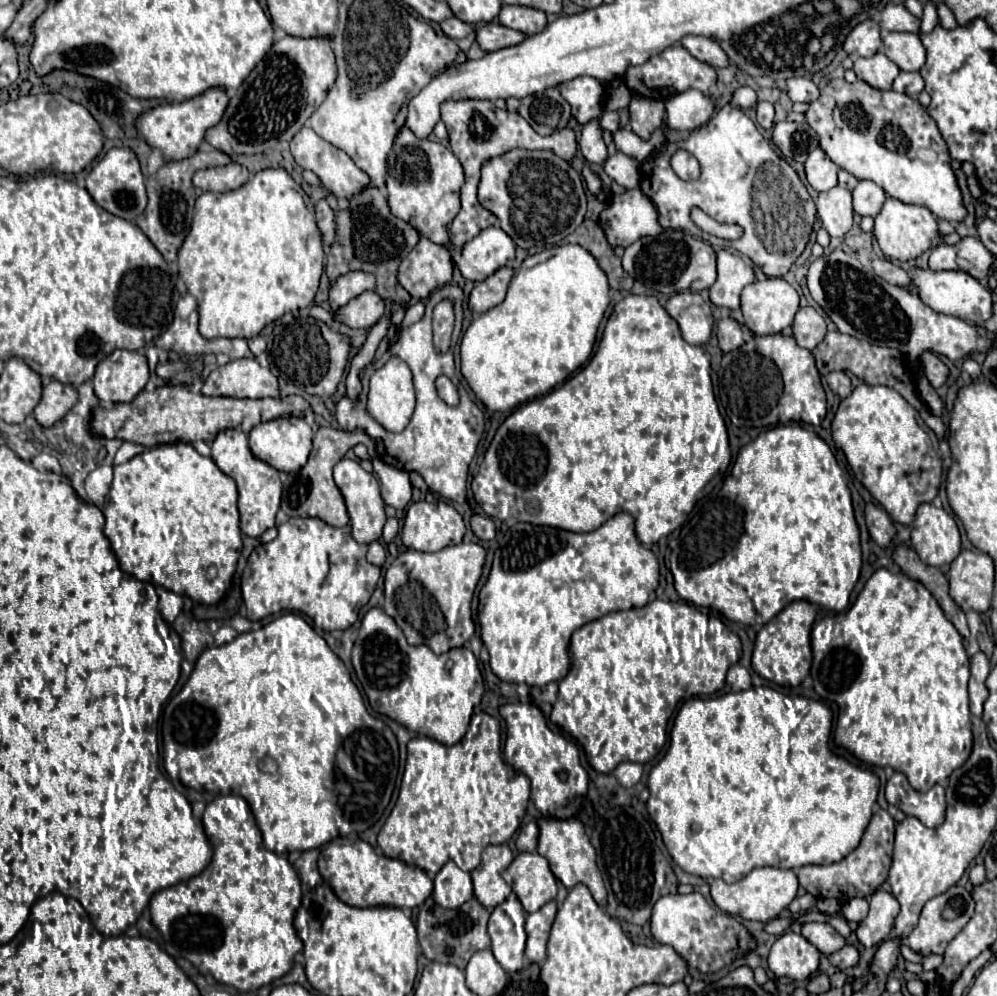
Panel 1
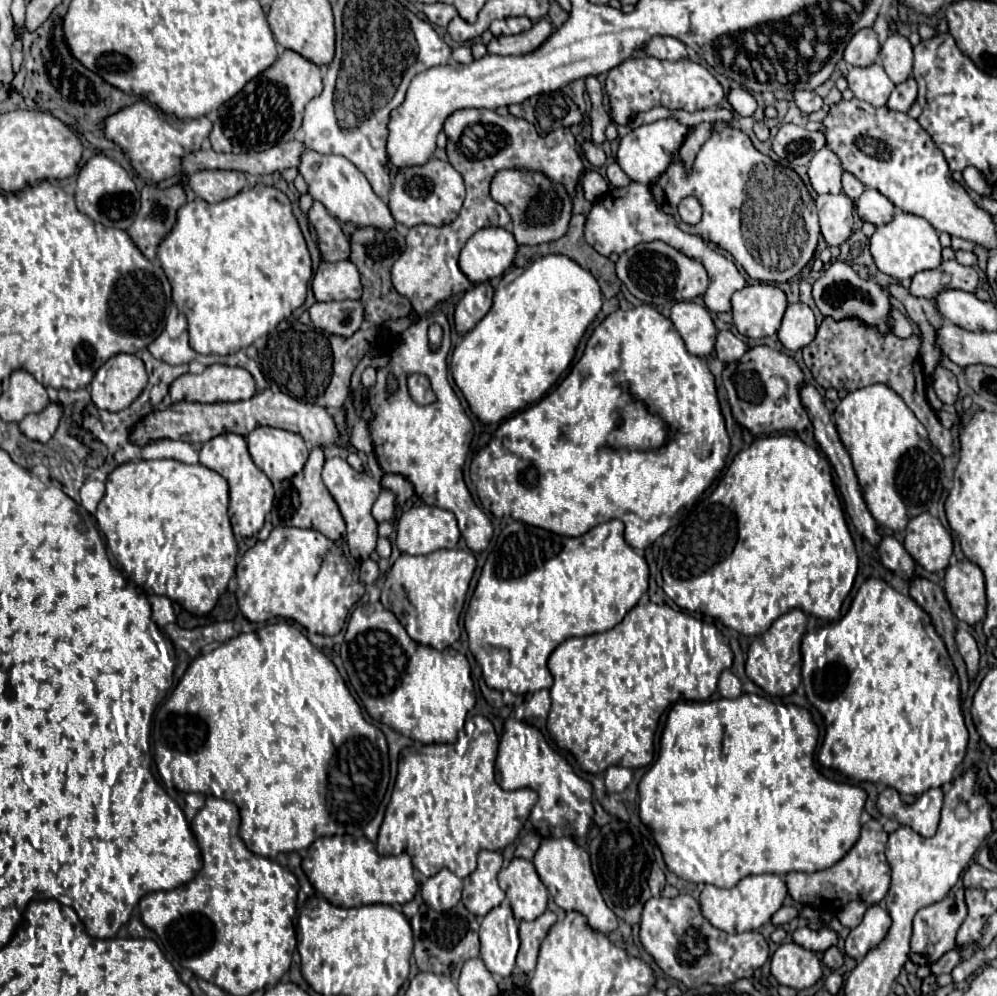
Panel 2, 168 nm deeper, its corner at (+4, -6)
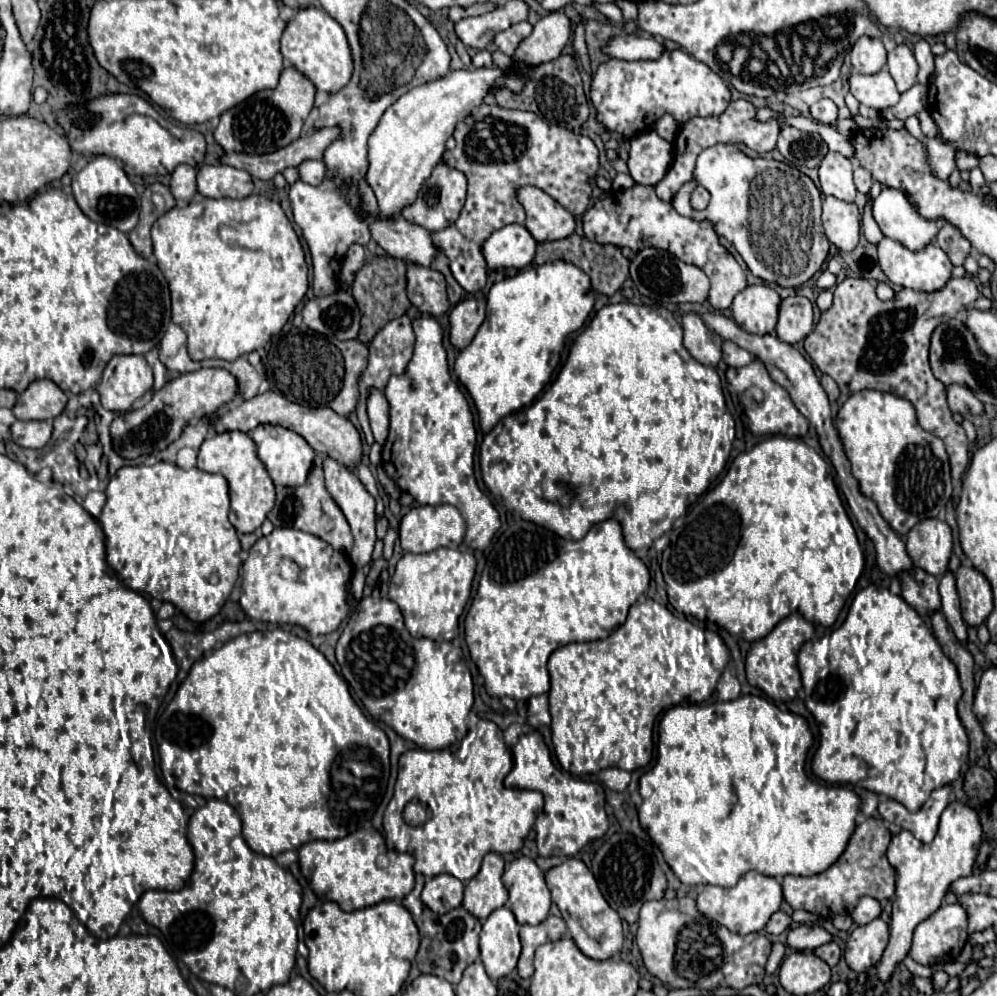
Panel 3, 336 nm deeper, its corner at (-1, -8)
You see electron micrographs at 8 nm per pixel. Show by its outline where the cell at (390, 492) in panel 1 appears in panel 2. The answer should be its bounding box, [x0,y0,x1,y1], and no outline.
[371,491,395,523]

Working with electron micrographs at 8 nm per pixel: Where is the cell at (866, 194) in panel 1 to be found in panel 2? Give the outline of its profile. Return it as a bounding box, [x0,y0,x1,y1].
[855,189,893,227]

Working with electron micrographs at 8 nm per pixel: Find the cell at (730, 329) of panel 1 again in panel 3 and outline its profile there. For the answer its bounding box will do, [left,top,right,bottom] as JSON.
[722,341,752,367]

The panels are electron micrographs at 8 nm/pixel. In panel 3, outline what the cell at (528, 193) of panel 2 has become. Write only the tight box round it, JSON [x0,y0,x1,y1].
[516,185,574,243]

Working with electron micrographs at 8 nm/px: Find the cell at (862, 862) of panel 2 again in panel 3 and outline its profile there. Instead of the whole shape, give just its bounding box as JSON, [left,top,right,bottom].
[782,819,894,917]

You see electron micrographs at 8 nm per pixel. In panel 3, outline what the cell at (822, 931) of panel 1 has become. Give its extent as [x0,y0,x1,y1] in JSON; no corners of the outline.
[788,925,832,951]

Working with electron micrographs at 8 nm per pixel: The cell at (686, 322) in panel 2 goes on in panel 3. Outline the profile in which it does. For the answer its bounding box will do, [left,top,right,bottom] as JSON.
[682,311,722,367]

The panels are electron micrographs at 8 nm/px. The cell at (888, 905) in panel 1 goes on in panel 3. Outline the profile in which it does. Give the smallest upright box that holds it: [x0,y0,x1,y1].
[846,917,888,973]

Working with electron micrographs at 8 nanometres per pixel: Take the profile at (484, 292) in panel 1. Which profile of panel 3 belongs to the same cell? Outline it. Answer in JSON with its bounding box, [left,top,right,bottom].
[450,297,486,349]

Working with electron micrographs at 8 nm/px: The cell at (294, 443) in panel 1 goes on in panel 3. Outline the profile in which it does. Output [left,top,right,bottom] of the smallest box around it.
[250,425,314,487]

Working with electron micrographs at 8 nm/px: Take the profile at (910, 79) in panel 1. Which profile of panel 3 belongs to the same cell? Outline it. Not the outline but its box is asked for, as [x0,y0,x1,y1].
[884,83,928,121]

